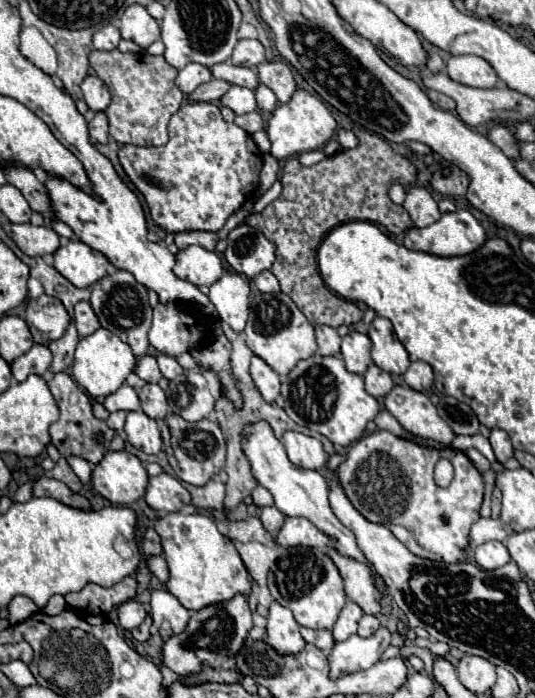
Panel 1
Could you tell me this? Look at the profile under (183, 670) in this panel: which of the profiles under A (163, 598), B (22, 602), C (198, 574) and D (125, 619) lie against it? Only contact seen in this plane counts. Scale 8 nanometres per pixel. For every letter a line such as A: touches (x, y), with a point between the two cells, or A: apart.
A: touches (182, 630)
B: apart
C: touches (219, 603)
D: apart

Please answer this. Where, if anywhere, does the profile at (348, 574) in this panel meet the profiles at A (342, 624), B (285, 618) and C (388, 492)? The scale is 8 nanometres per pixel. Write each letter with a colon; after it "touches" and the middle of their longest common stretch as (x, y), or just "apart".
A: touches (357, 605)
B: apart
C: apart

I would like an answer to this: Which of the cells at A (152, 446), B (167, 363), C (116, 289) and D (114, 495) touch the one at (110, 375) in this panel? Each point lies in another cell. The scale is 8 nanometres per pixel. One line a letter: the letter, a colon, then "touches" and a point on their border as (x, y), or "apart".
A: apart
B: apart
C: touches (121, 340)
D: apart

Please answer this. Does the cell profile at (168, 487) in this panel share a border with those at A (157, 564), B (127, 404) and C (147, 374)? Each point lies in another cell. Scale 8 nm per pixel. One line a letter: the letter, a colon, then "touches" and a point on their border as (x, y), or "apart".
A: apart
B: apart
C: apart

